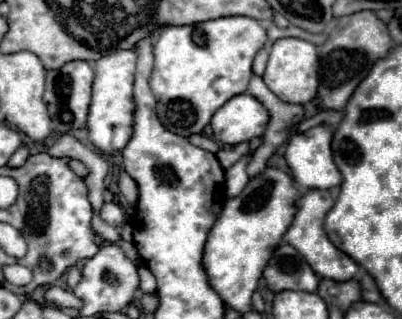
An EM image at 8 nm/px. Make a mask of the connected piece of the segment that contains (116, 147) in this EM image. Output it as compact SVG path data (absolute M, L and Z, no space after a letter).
M135 50L113 52L109 56L93 62L95 80L93 80L93 100L87 116L89 140L103 152L119 152L133 134L133 76L135 76L137 56Z

